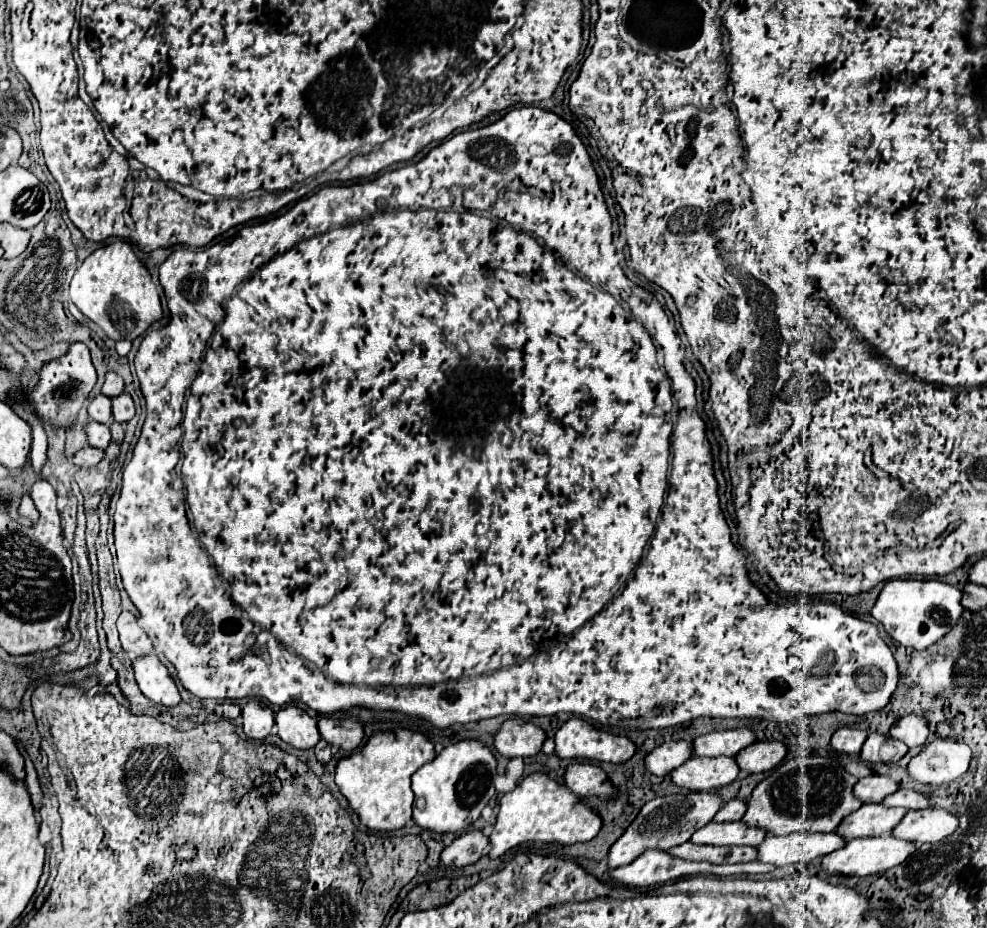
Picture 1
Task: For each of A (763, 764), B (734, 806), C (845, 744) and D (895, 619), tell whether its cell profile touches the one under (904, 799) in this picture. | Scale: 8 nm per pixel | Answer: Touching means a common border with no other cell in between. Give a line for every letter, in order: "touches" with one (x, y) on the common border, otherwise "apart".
A: apart
B: apart
C: apart
D: apart

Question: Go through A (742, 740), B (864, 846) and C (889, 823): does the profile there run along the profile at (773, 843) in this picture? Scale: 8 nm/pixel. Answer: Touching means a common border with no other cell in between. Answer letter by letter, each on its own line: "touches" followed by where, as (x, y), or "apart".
A: apart
B: touches (835, 850)
C: touches (841, 835)

